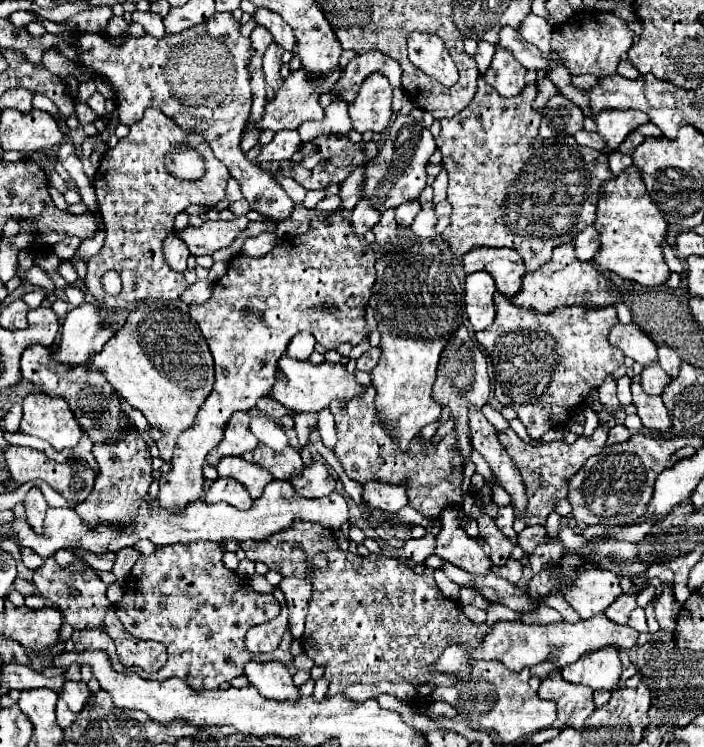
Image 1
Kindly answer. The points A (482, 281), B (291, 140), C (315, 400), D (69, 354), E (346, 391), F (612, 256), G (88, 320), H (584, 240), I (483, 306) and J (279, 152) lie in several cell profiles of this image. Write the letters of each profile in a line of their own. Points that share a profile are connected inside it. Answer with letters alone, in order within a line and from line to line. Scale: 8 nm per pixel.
A I
B J
C E
D G
F
H

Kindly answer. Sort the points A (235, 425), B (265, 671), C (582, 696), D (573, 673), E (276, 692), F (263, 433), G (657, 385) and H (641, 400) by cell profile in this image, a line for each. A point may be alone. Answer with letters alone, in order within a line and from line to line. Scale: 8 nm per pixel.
A
B E
C
D
F
G
H

